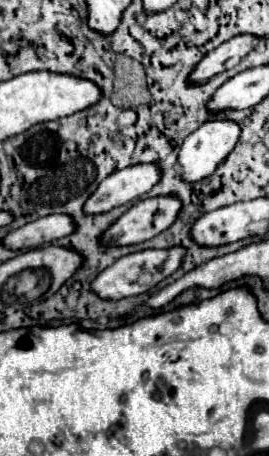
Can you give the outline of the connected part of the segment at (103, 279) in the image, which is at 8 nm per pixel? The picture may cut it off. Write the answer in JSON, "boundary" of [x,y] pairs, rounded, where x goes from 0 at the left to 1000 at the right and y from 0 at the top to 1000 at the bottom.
{"boundary":[[[639,539],[639,544],[602,544],[602,548],[520,548],[520,553],[476,557],[446,570],[431,570],[387,596],[372,596],[364,610],[342,618],[342,636],[387,658],[446,658],[468,649],[535,645],[558,632],[572,632],[587,618],[602,618],[610,610],[647,601],[669,588],[684,561],[691,561],[684,539]]]}

